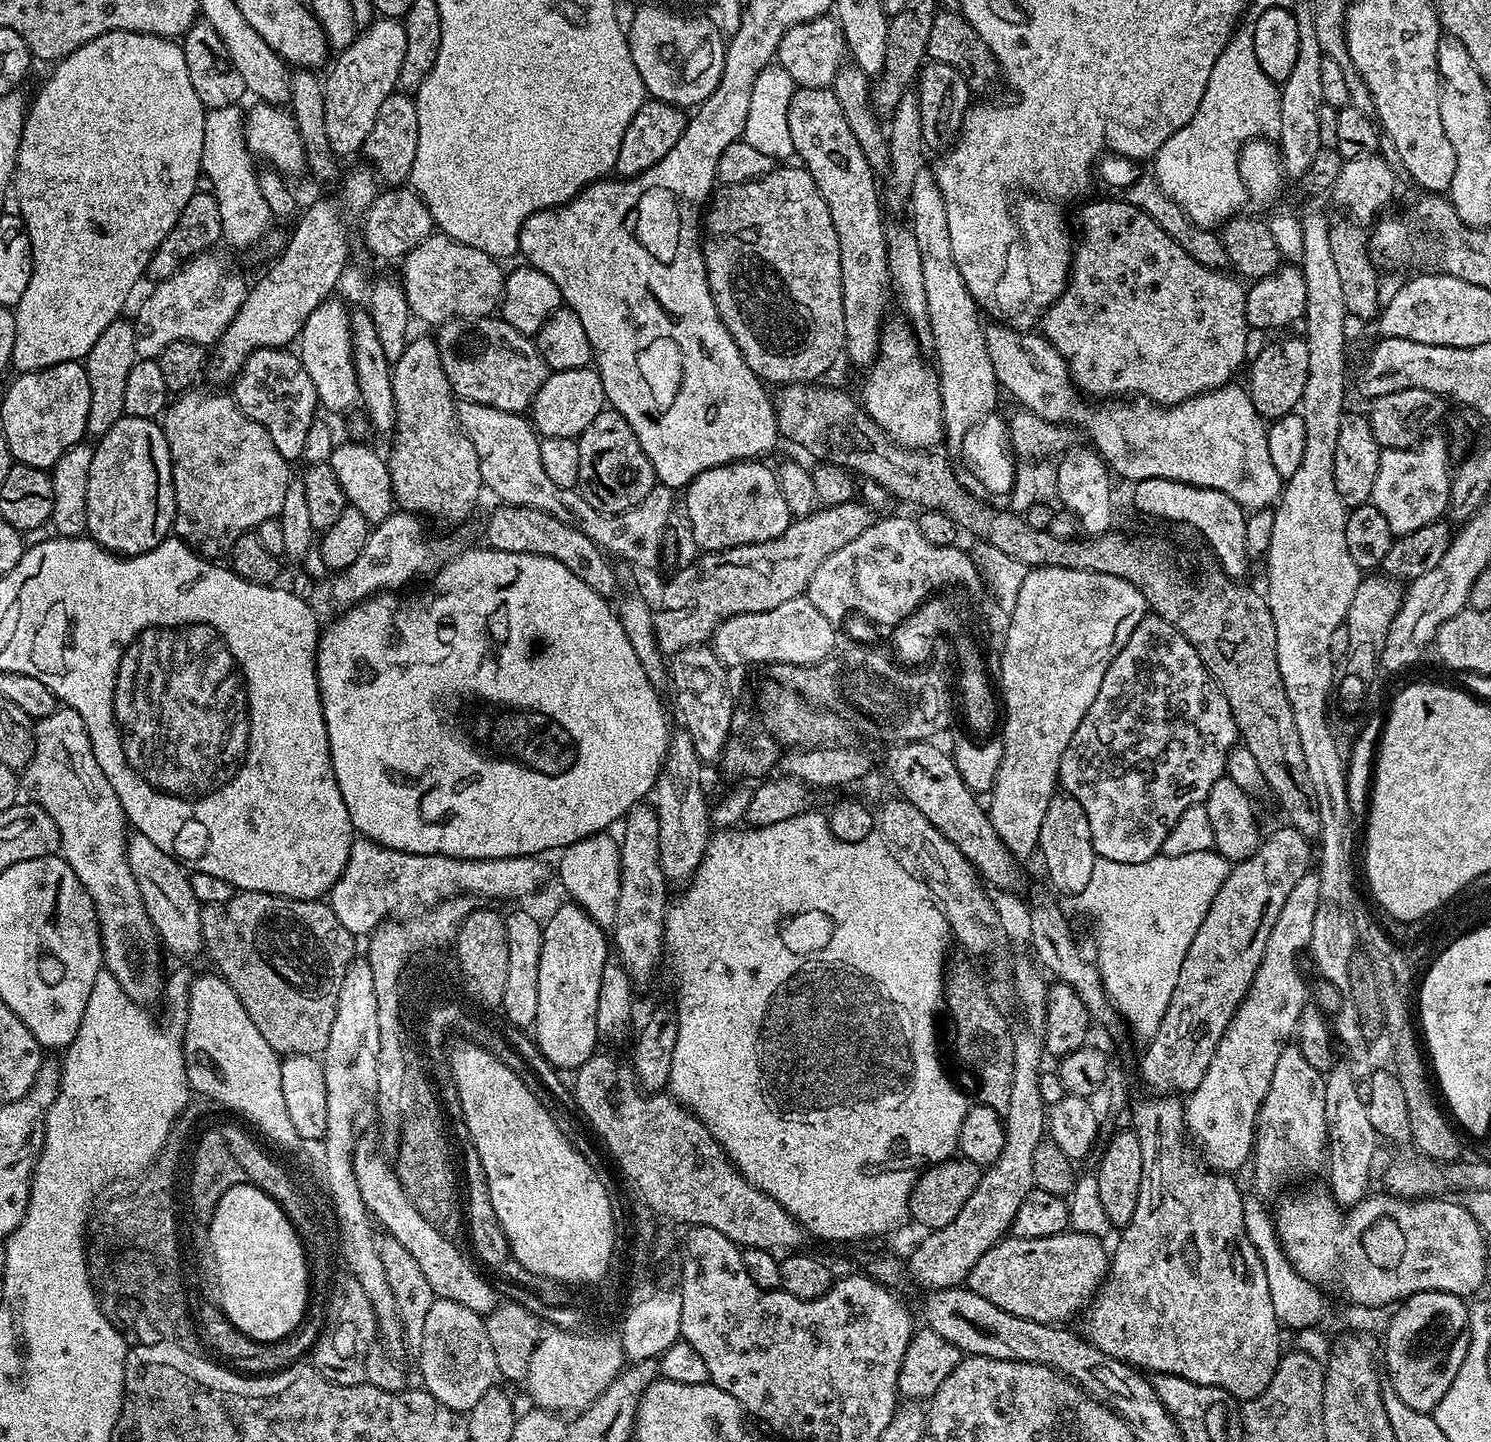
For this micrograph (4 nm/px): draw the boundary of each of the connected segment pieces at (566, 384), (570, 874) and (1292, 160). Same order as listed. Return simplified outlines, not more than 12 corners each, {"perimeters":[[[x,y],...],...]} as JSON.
{"perimeters":[[[595,367],[552,372],[532,400],[541,437],[578,438],[605,408]],[[596,833],[563,849],[558,880],[597,925],[615,925],[621,845]],[[1311,7],[1295,9],[1298,62],[1282,82],[1278,149],[1289,177],[1320,152],[1325,103]]]}

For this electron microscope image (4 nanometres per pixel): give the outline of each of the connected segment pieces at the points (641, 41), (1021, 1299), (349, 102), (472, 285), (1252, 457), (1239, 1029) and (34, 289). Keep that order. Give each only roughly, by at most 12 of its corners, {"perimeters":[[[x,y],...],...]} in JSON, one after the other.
{"perimeters":[[[648,4],[627,21],[651,99],[688,110],[722,78],[714,29]],[[1086,1230],[1009,1235],[966,1287],[1018,1318],[1079,1317],[1110,1271]],[[376,18],[323,77],[326,138],[364,147],[406,54],[396,18]],[[443,234],[403,257],[408,311],[431,326],[493,315],[505,269]],[[1236,382],[1104,402],[1083,431],[1129,482],[1275,505],[1268,430]],[[1316,874],[1290,890],[1186,1132],[1209,1169],[1253,1155],[1256,1116],[1310,996]],[[107,32],[31,101],[11,367],[83,361],[202,180],[183,47]]]}

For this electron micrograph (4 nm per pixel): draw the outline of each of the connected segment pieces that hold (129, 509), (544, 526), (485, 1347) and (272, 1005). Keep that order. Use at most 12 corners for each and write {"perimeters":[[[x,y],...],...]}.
{"perimeters":[[[155,419],[95,441],[87,535],[141,556],[176,519],[172,459]],[[501,503],[487,547],[554,558],[612,598],[613,561],[569,521]],[[436,1298],[423,1387],[467,1414],[498,1380],[484,1317]],[[323,899],[203,905],[204,952],[281,1057],[330,1042],[357,937]]]}

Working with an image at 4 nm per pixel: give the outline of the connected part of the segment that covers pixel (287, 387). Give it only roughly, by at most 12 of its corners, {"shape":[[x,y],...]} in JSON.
{"shape":[[286,348],[251,352],[232,390],[292,462],[319,407]]}

